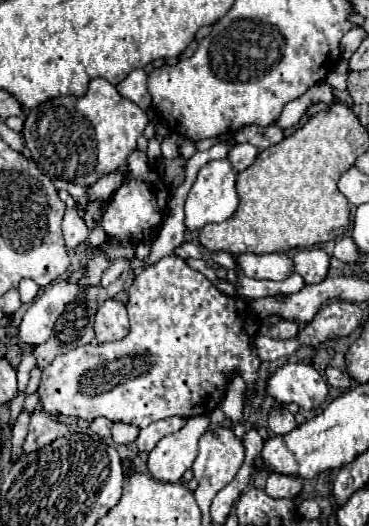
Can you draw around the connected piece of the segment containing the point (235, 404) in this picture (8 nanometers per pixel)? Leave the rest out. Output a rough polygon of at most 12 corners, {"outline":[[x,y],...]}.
{"outline":[[235,372],[219,410],[235,422],[235,434],[243,438],[245,380]]}

